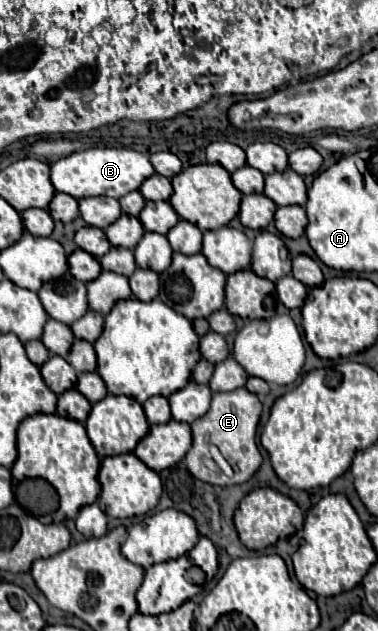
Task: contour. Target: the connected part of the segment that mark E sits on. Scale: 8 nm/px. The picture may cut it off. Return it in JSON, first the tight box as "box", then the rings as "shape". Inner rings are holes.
{"box":[186,388,262,486],"shape":[[[238,388],[234,392],[216,392],[212,396],[210,410],[196,422],[192,422],[192,448],[186,454],[186,464],[188,470],[194,478],[214,484],[214,486],[232,486],[232,484],[242,484],[246,482],[262,464],[262,454],[256,444],[256,428],[258,420],[262,414],[262,402],[258,400],[256,394],[248,392],[246,388]],[[208,444],[216,444],[222,452],[222,456],[230,462],[234,476],[228,478],[226,474],[220,472],[220,468],[214,464],[208,452]]]}

